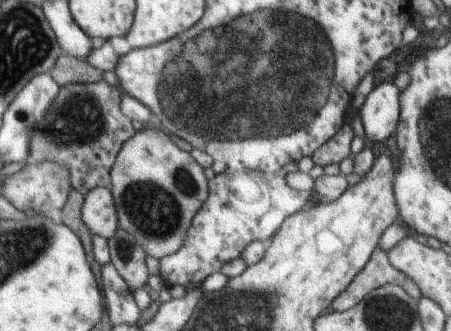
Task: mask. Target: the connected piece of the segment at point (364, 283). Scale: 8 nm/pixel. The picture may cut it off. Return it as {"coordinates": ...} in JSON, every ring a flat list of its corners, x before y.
{"coordinates":[[377,246,370,261,360,270,351,284,332,302,333,310,346,311,359,304,372,290,386,284,396,284,400,287,407,278,397,270,388,259,388,252]]}

